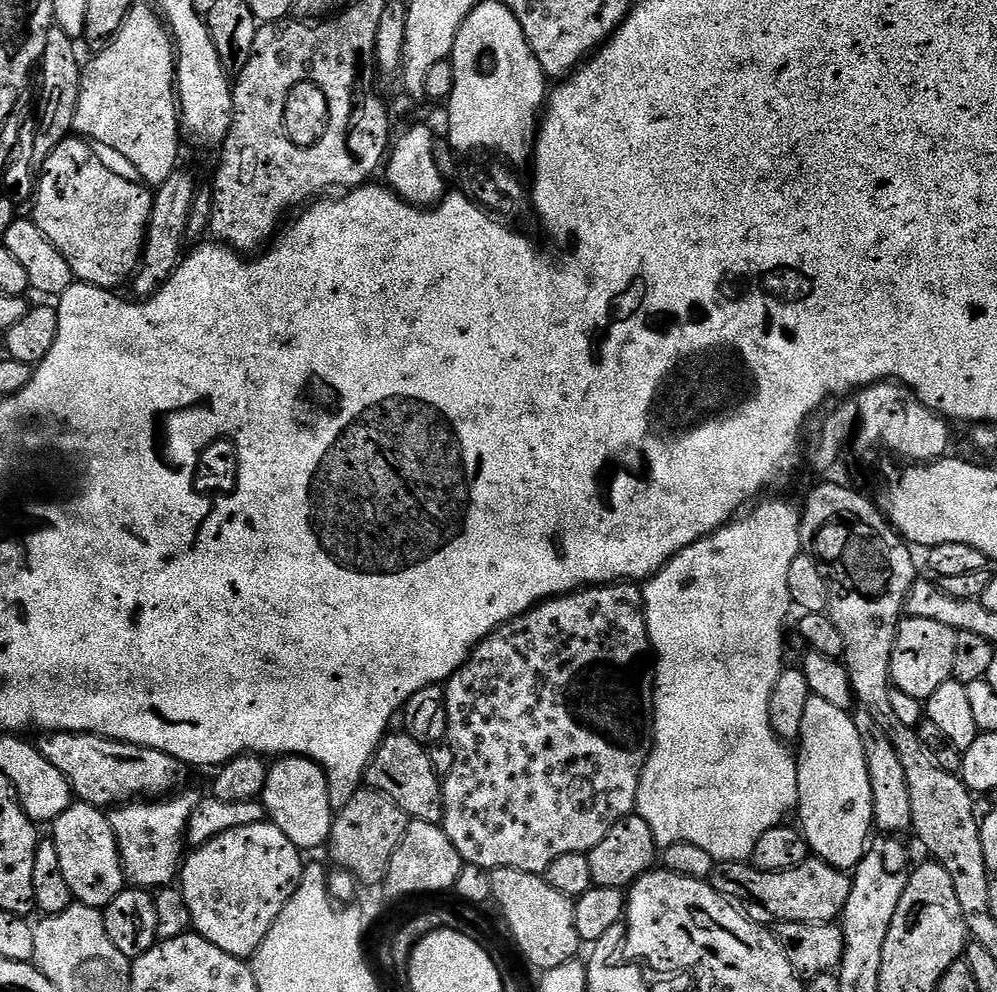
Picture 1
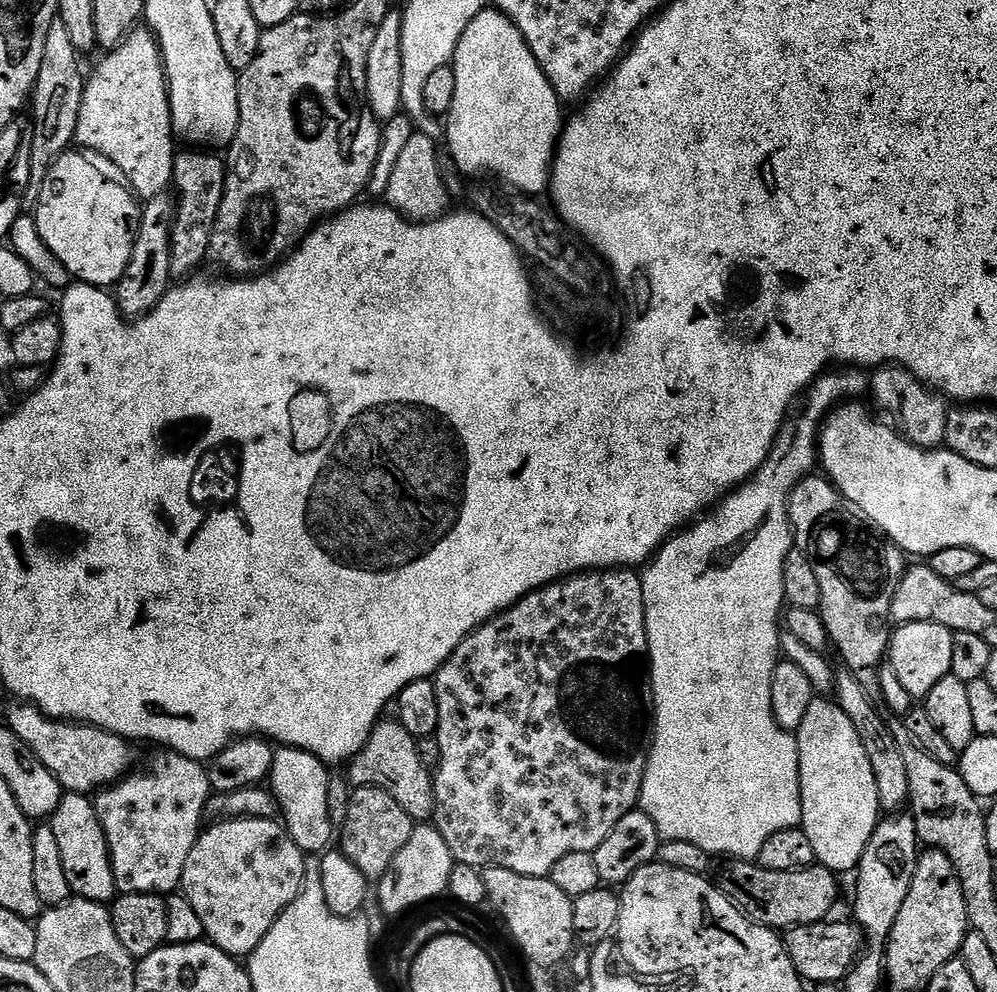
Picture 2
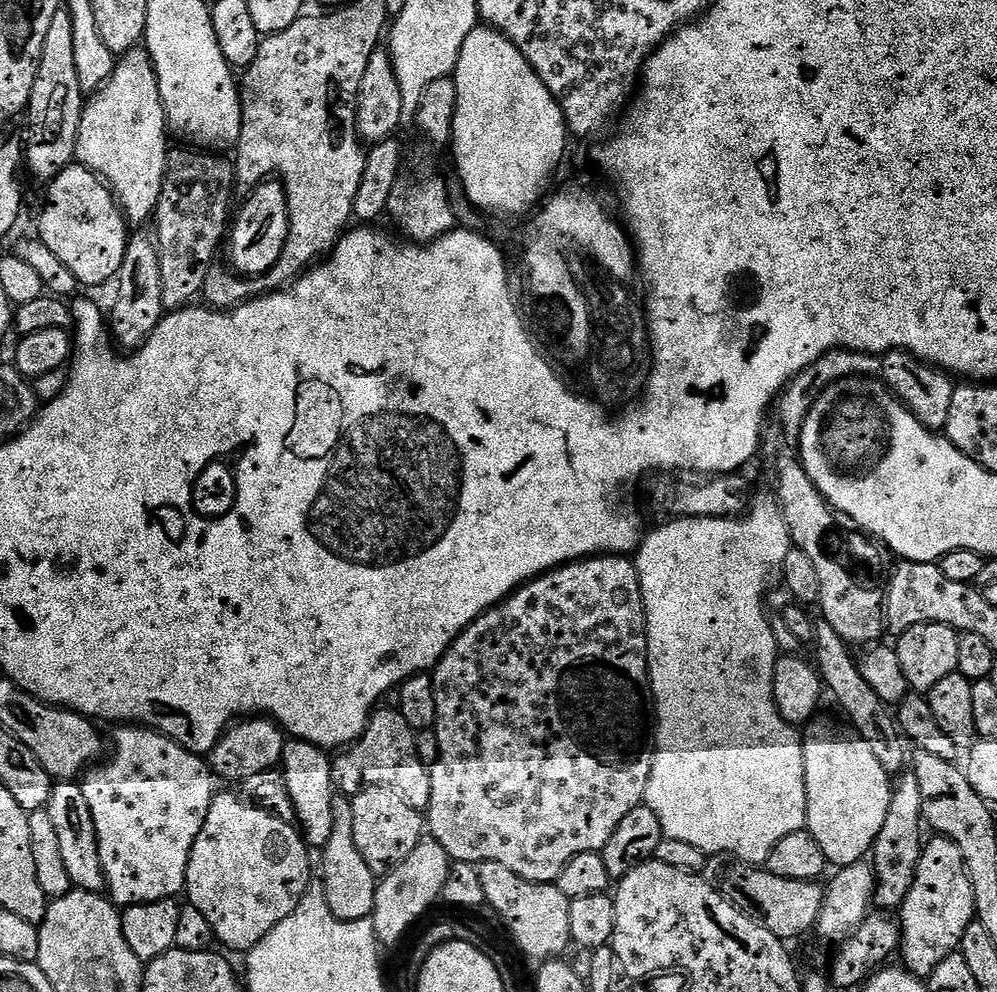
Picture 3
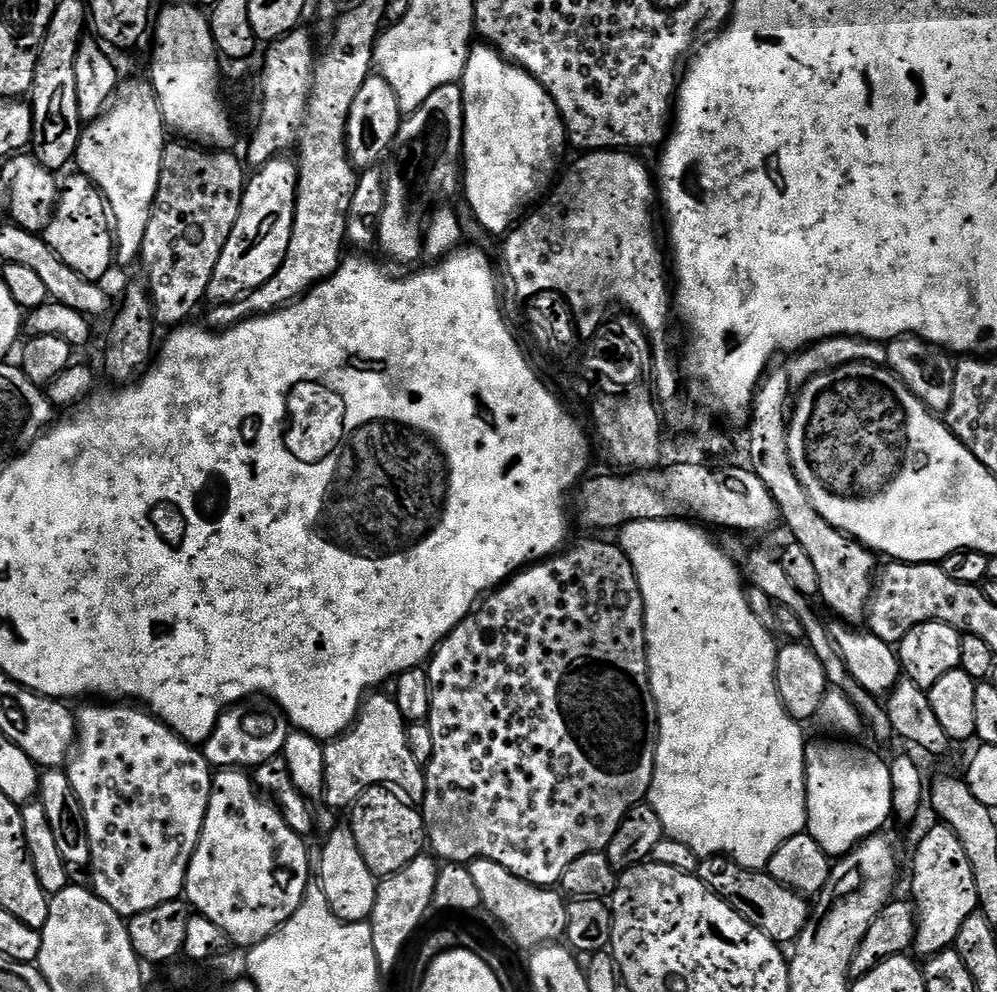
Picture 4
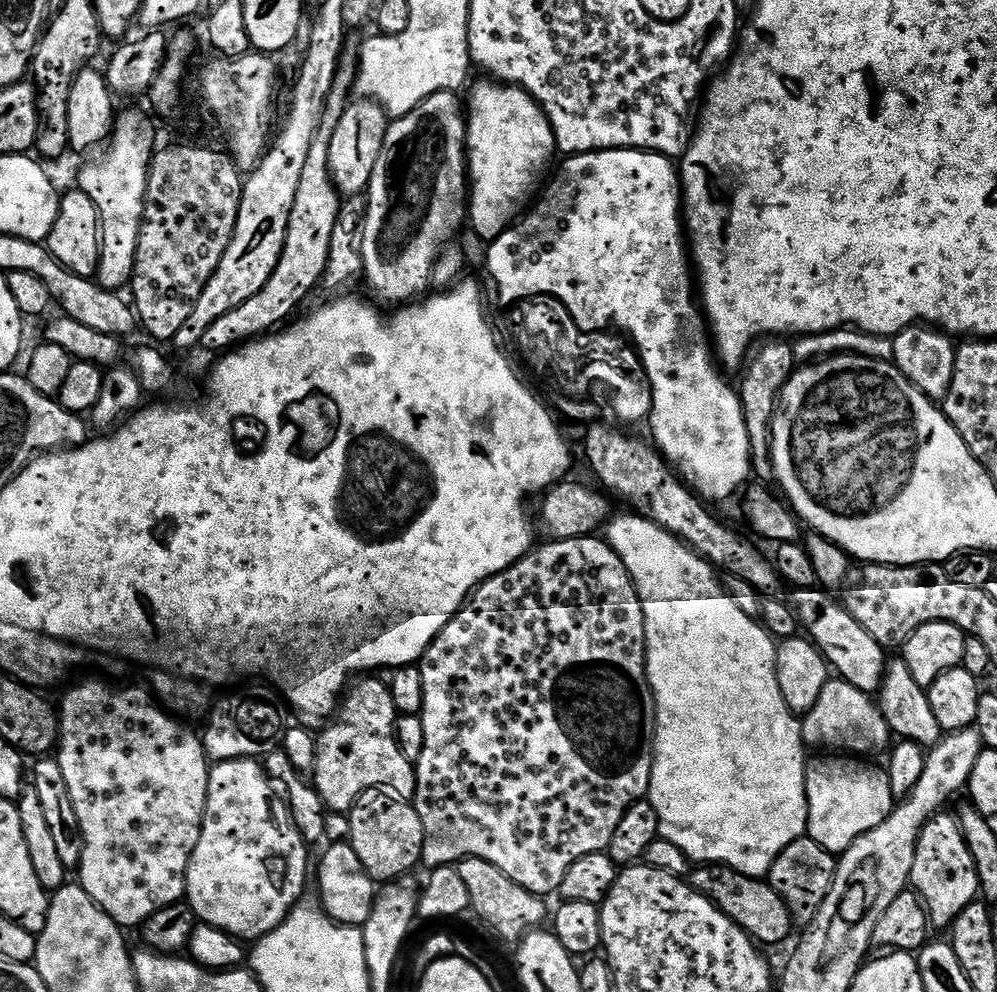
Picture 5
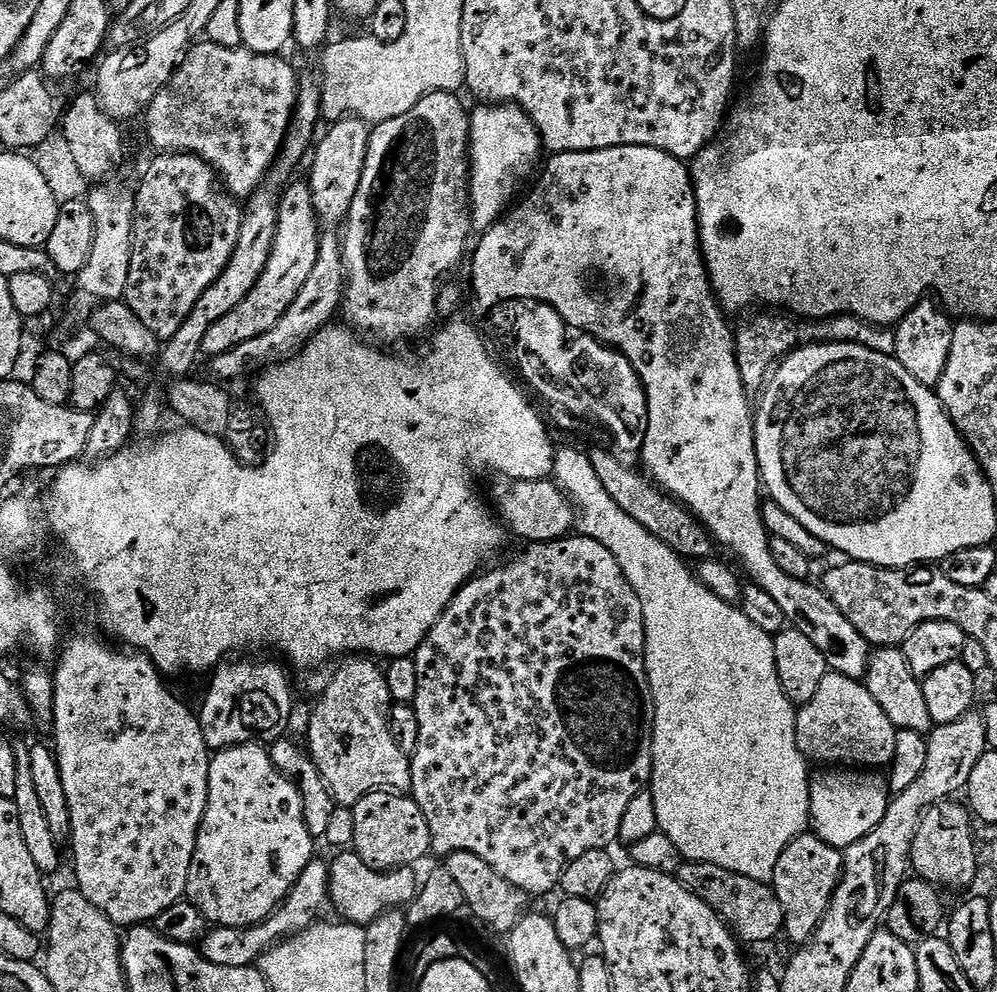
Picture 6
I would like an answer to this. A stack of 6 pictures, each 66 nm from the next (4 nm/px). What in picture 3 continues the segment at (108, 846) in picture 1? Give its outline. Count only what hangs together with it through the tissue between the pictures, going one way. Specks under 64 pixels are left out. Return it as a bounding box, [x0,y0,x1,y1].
[47,782,105,892]

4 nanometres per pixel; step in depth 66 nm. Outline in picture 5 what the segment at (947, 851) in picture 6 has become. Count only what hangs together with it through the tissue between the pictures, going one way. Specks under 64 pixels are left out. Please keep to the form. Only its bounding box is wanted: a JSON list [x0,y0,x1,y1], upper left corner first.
[910,815,981,930]

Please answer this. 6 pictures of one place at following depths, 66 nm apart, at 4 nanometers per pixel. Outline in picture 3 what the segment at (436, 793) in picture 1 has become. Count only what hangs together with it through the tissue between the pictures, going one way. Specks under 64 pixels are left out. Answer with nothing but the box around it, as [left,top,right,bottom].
[332,707,432,809]

